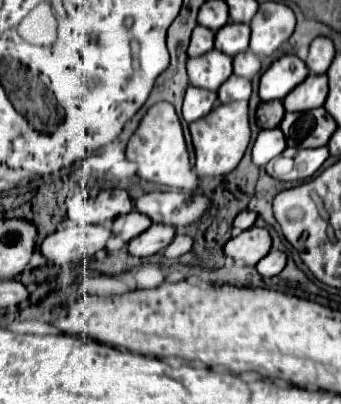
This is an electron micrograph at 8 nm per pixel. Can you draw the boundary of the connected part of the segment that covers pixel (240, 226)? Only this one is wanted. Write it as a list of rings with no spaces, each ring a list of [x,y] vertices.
[[[245,209],[245,211],[241,211],[241,213],[237,215],[235,223],[233,223],[233,235],[239,235],[241,231],[245,231],[245,229],[253,227],[255,219],[257,219],[257,213],[255,213],[255,211],[247,211],[247,209]]]

